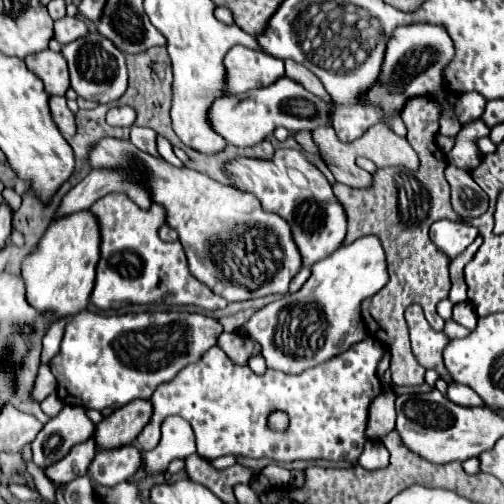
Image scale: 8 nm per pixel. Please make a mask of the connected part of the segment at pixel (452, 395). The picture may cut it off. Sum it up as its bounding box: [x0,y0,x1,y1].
[448,382,485,407]

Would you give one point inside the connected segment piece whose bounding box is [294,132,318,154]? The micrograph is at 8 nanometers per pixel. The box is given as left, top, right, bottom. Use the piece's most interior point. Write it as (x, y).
(305, 138)

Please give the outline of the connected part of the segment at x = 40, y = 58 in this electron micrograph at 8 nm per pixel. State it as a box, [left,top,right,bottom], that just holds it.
[24,50,70,96]

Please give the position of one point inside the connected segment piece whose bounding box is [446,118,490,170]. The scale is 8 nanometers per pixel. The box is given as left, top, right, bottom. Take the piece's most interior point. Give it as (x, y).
(465, 153)

